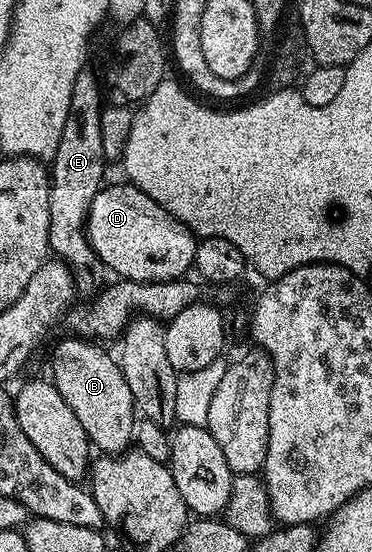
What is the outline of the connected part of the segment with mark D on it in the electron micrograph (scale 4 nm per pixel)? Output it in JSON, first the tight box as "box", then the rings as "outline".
{"box":[86,183,198,281],"outline":[[[121,183],[110,185],[98,190],[92,199],[90,210],[86,216],[86,238],[94,248],[94,254],[102,260],[103,266],[118,273],[119,278],[128,281],[176,281],[191,272],[194,263],[194,252],[198,246],[195,234],[182,221],[177,221],[164,207],[156,203],[144,191],[140,191],[137,184]]]}

